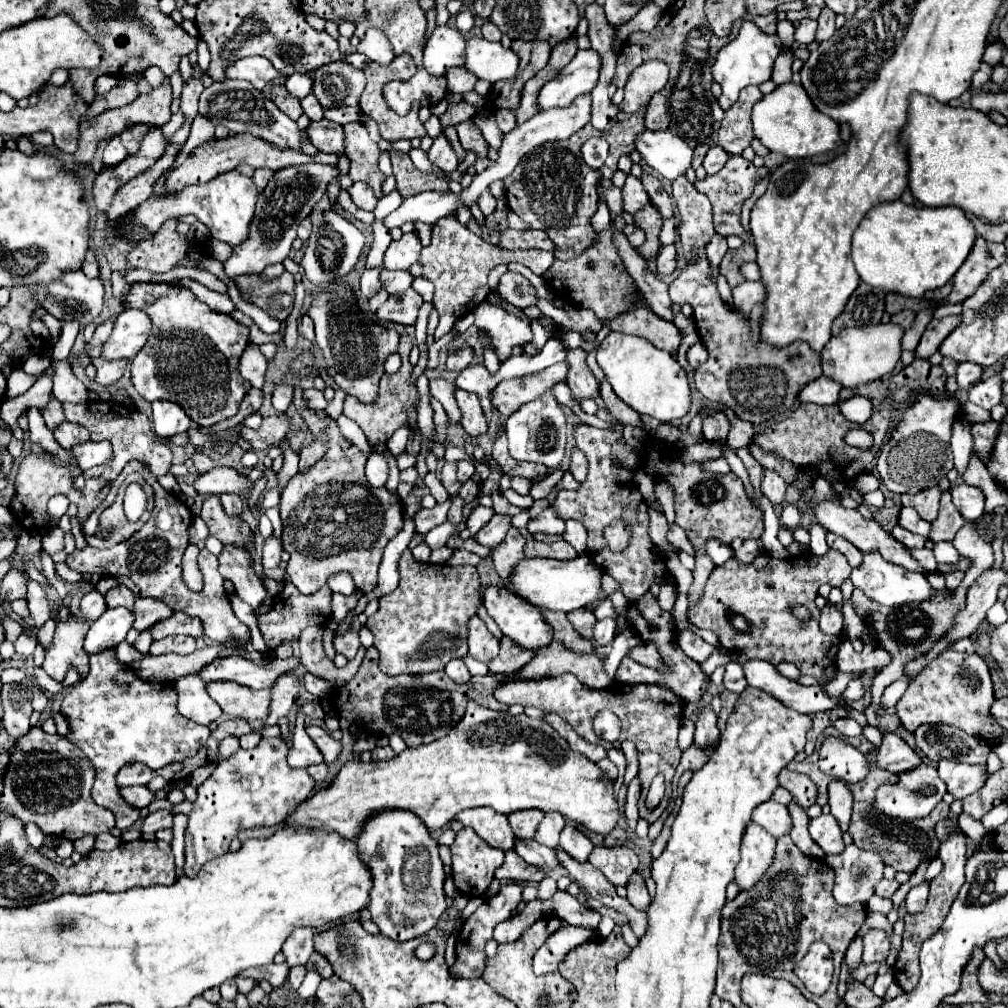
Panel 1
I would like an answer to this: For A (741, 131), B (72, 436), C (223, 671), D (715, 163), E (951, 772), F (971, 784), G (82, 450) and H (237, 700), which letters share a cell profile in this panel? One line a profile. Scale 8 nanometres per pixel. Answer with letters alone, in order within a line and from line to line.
A
B
C
D
E F
G
H

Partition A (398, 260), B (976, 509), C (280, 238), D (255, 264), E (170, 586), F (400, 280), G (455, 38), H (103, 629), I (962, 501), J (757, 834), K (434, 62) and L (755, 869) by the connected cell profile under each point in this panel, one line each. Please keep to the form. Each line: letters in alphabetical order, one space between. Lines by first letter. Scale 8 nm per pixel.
A
B I
C D
E
F
G K
H
J L

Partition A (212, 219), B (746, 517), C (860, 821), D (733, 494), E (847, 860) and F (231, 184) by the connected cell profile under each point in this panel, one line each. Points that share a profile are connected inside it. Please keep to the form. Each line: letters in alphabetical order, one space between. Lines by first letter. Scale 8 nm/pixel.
A F
B D
C
E

